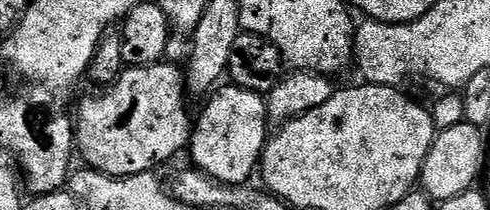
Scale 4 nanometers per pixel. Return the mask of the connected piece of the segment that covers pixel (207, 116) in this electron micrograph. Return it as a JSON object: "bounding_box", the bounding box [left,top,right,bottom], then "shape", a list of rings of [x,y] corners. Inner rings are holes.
{"bounding_box":[189,86,267,184],"shape":[[[220,86],[206,100],[207,108],[194,120],[189,152],[195,162],[192,164],[209,178],[223,183],[246,184],[254,171],[256,174],[263,157],[263,148],[267,146],[267,101],[256,91],[226,86]]]}

